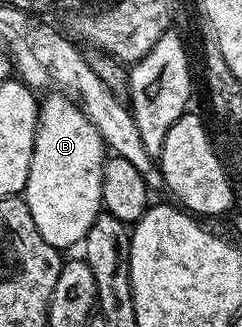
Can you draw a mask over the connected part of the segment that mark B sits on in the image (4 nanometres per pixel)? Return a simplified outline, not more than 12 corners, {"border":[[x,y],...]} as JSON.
{"border":[[63,94],[39,109],[25,199],[66,250],[103,208],[105,145]]}

